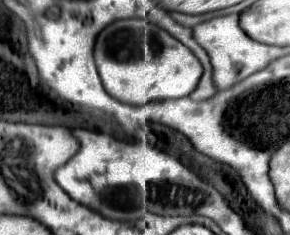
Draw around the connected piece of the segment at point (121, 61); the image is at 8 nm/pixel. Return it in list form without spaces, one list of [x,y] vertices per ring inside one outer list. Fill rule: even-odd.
[[[117,20],[101,30],[95,42],[95,66],[105,90],[125,104],[149,104],[155,100],[169,100],[189,96],[203,68],[187,46],[177,42],[167,30],[143,20]]]

